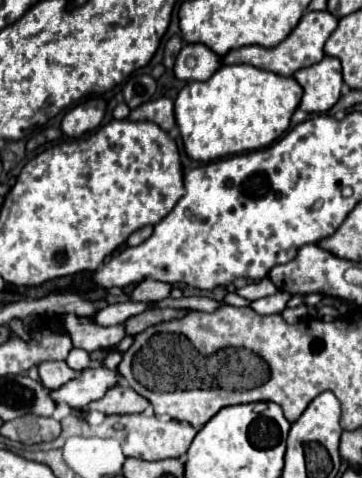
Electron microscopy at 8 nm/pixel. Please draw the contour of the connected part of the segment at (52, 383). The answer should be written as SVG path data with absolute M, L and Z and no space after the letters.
M41 362L37 366L39 370L39 378L41 378L41 384L43 388L47 390L55 390L59 386L63 386L63 382L69 382L71 378L75 378L75 370L71 370L65 362Z

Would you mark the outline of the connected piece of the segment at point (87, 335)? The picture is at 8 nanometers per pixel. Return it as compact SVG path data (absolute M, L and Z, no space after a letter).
M63 314L61 324L69 332L73 346L83 348L87 352L111 350L115 344L119 344L125 338L123 324L103 328L93 324L89 318L79 318L75 314Z

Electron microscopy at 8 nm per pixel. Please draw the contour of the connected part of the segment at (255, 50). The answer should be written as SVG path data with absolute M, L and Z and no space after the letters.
M327 10L325 12L307 12L299 20L299 24L293 28L293 32L275 48L243 46L239 50L231 50L229 54L221 56L221 64L251 64L255 68L263 68L263 70L275 72L279 76L293 76L297 70L321 62L321 58L325 56L323 46L335 28L337 28L337 18L331 16Z

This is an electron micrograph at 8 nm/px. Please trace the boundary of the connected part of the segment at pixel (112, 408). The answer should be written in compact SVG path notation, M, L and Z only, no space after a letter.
M113 386L107 390L107 394L99 400L93 400L87 404L89 410L99 410L103 414L139 414L149 406L149 402L139 396L129 386Z

